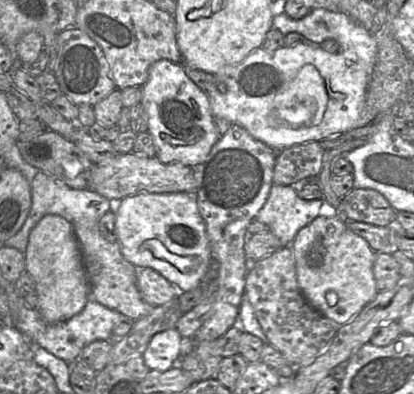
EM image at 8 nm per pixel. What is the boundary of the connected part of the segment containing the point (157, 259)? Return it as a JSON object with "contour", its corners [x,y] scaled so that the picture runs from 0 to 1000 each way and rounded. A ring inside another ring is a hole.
{"contour":[[[428,487],[428,490],[345,490],[321,497],[309,497],[290,510],[280,513],[275,528],[266,530],[278,541],[278,584],[283,599],[283,614],[290,622],[292,642],[297,652],[326,678],[362,678],[382,688],[406,713],[423,721],[435,736],[449,741],[466,736],[483,726],[483,718],[507,678],[512,660],[505,609],[498,586],[495,563],[481,538],[476,513],[466,508],[454,490]]]}

